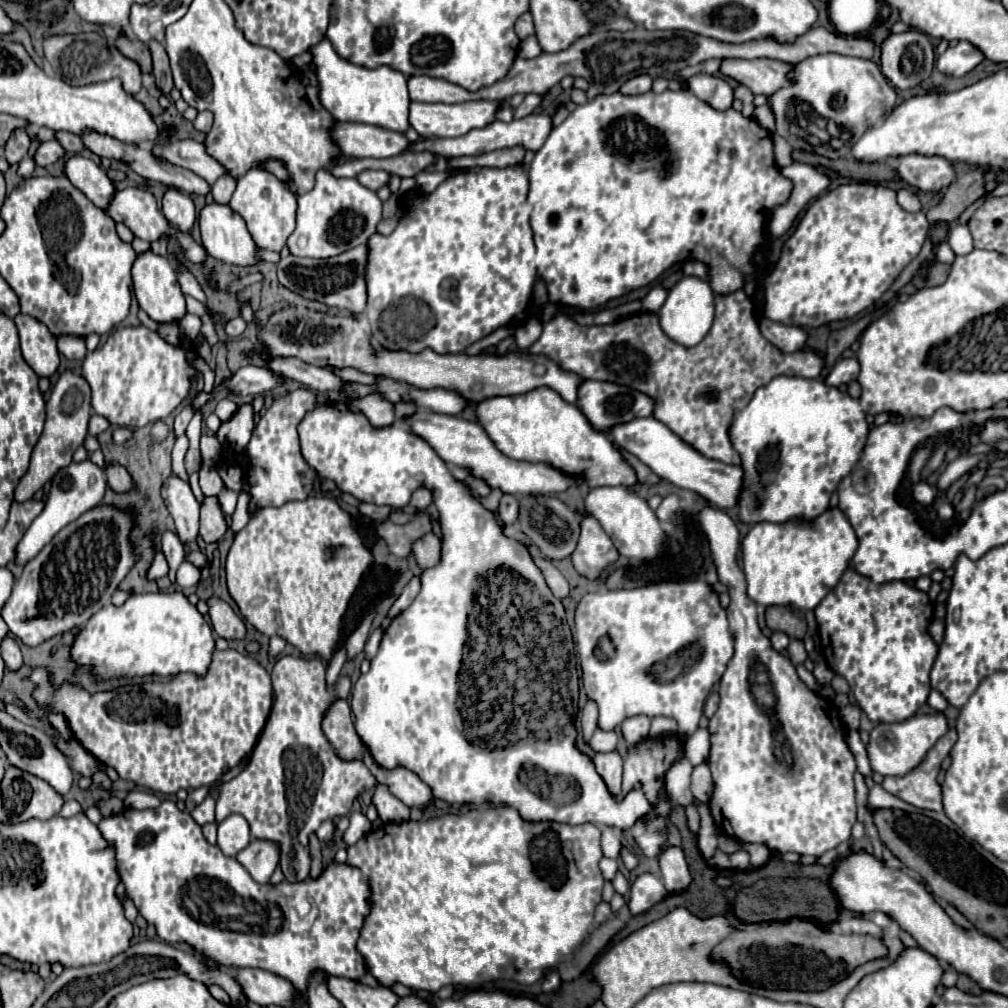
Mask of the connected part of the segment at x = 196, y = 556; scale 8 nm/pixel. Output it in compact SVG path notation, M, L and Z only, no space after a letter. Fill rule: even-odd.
M171 476L165 484L163 484L163 500L169 508L169 512L173 514L175 520L175 530L179 540L185 546L185 554L187 560L197 566L199 570L207 568L211 562L209 558L201 552L197 538L199 538L199 502L195 500L191 486L187 482L183 482L177 476Z

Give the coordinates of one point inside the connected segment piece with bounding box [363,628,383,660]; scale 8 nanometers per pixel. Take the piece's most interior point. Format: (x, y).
(372, 644)

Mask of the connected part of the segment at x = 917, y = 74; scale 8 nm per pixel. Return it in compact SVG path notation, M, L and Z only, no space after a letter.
M917 30L891 34L881 42L881 72L899 90L919 86L931 76L933 46Z

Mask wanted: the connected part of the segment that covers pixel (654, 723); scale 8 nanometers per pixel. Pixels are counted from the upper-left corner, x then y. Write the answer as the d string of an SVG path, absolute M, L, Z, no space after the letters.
M655 716L651 718L651 730L649 730L649 736L655 738L655 736L661 736L661 734L675 734L677 730L677 722L669 716Z

